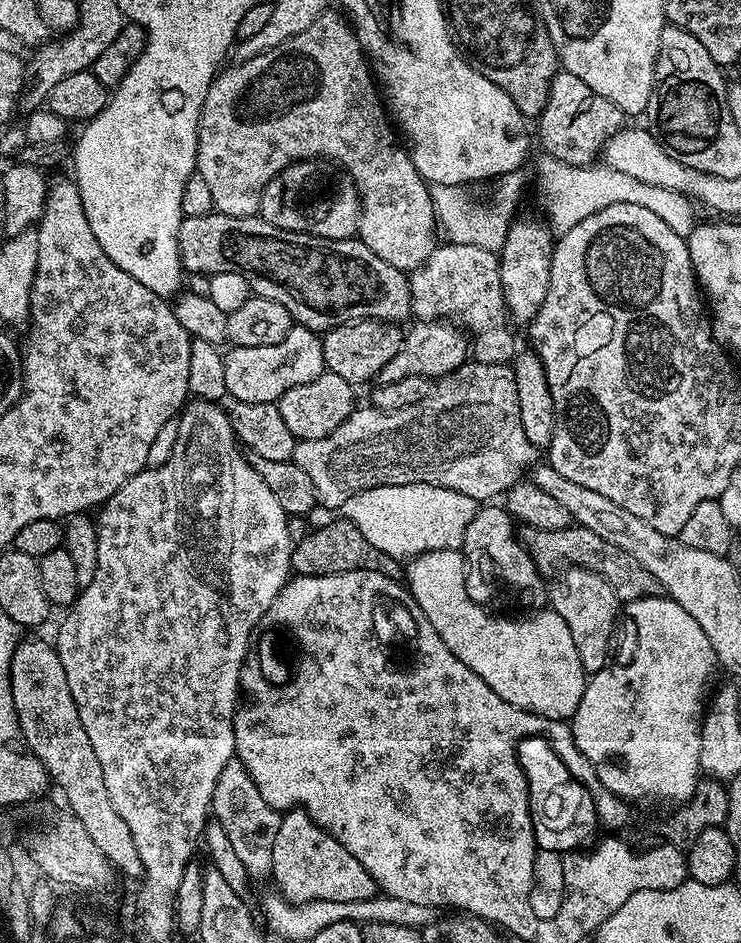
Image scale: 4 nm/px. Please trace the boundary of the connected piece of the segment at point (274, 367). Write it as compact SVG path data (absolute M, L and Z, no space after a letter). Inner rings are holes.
M293 326L290 334L282 342L274 342L274 346L232 346L227 350L223 353L226 390L233 401L276 404L286 390L302 386L302 382L310 382L326 370L321 337L303 326Z

